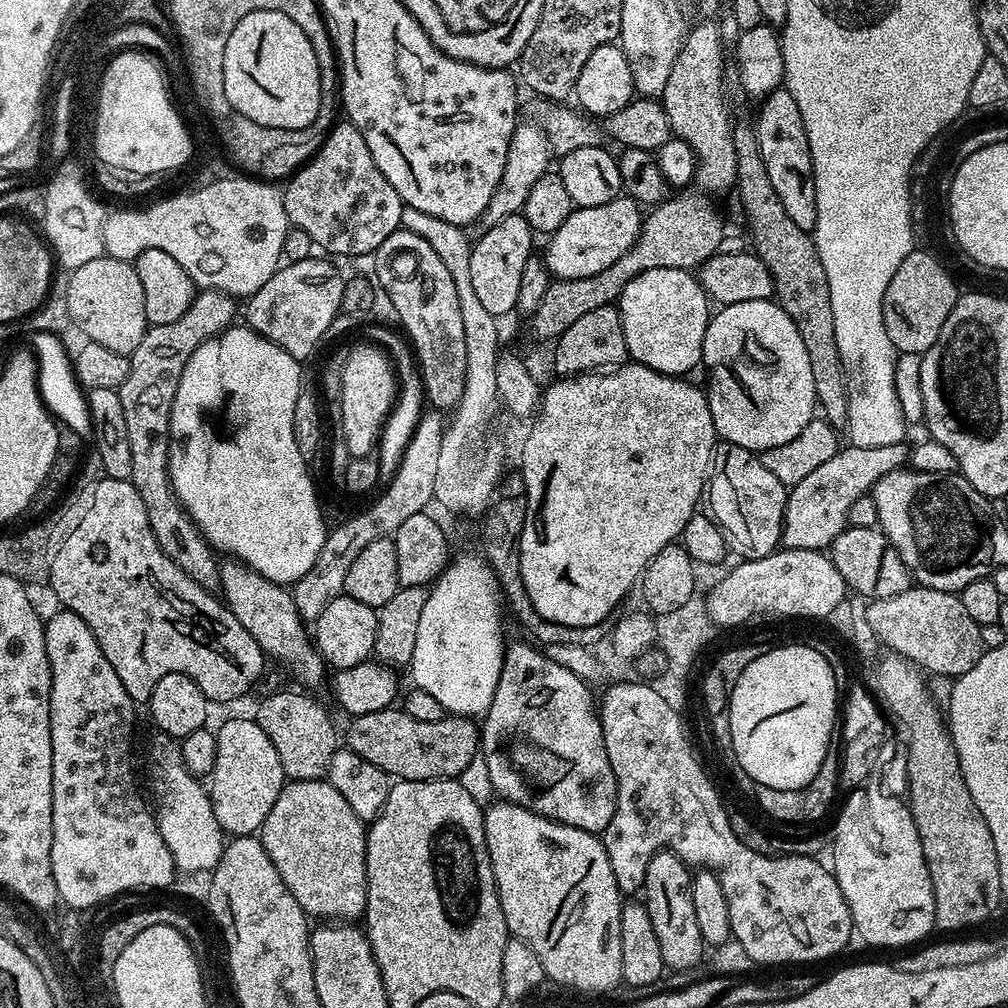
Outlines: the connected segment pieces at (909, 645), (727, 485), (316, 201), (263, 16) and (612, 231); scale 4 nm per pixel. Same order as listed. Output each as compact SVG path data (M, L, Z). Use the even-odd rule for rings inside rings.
M910 586L902 594L871 601L865 607L865 616L876 639L884 648L888 647L885 649L889 653L905 656L925 673L933 672L936 676L949 676L949 678L961 676L966 674L966 670L974 670L974 666L986 651L980 637L980 625L970 618L961 597L955 592Z
M727 442L717 443L714 449L714 459L710 465L710 479L706 484L706 504L710 509L710 515L720 525L721 532L726 537L727 547L736 558L744 560L761 560L777 551L781 547L781 532L784 524L784 511L787 508L789 489L766 466L762 466L759 455L751 452L749 448L743 448L737 444Z
M337 123L324 137L323 144L315 155L292 173L287 181L288 189L283 189L282 192L284 209L289 225L306 230L317 249L325 248L326 251L333 252L328 253L333 257L364 256L367 252L368 255L375 253L376 248L382 246L382 242L386 242L386 238L390 238L390 234L401 227L400 219L405 203L400 199L398 190L390 186L382 170L378 170L370 154L370 146L366 146L366 138L362 138L362 134L352 123L343 123Z
M258 10L246 14L246 18L242 18L242 22L232 28L230 38L226 42L224 77L226 98L230 102L232 112L237 116L245 116L262 126L282 127L286 130L308 127L316 121L320 105L318 58L314 46L310 46L310 38L302 34L302 26L286 18L286 14L274 10Z
M628 194L618 195L602 206L576 208L570 218L566 218L566 222L562 222L562 226L551 233L549 240L552 241L546 251L549 273L556 280L577 280L599 274L606 270L606 266L618 262L618 258L622 258L622 254L626 254L626 250L636 244L641 223L641 205Z

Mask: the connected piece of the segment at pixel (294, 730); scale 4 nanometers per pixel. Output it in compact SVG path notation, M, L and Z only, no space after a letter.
M272 692L256 708L254 719L262 730L266 730L266 738L274 742L274 750L278 750L278 762L282 762L282 770L289 781L319 780L325 775L330 766L330 758L335 754L336 728L328 717L328 712L312 696L303 696L300 692Z

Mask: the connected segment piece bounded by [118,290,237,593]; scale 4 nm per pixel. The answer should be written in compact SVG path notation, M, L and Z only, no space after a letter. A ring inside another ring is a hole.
M197 291L195 302L186 314L182 314L182 318L166 322L166 326L154 324L149 327L131 354L130 374L126 374L126 382L122 382L118 390L122 398L122 415L126 418L126 438L130 438L131 482L134 490L138 490L138 498L142 498L142 506L146 506L150 530L170 562L211 593L220 586L221 561L212 545L196 529L196 524L172 489L168 477L170 414L174 394L178 394L178 382L182 382L182 370L186 370L190 354L194 354L202 342L214 338L235 321L232 319L236 316L236 304L237 301L227 292Z

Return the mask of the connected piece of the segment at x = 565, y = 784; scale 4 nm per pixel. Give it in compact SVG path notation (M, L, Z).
M531 643L528 644L512 644L508 648L508 652L503 653L504 665L500 668L500 676L496 680L494 698L488 711L482 717L482 755L486 762L486 770L490 774L491 791L497 792L500 795L497 797L501 801L528 808L531 812L537 812L539 816L556 820L560 824L581 828L587 832L603 833L604 827L610 822L616 809L616 779L614 770L610 766L610 758L606 754L600 718L594 707L594 700L592 704L592 696L588 693L589 685L570 670L564 669L558 662L551 661L539 647L533 646Z

